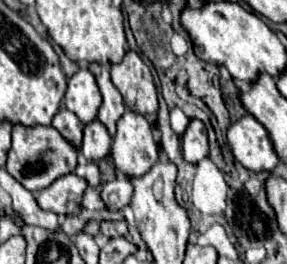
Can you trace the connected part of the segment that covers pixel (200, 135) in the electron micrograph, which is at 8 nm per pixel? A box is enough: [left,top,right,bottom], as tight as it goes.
[182,119,208,165]

